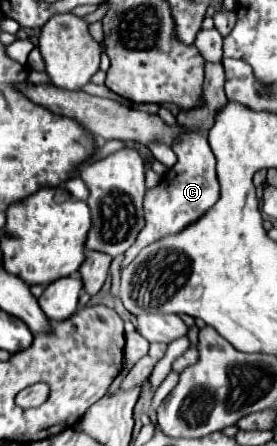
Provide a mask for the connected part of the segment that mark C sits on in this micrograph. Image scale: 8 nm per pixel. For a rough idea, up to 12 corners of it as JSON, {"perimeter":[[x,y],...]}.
{"perimeter":[[200,132],[172,144],[178,162],[144,196],[146,226],[126,252],[178,234],[220,198]]}

